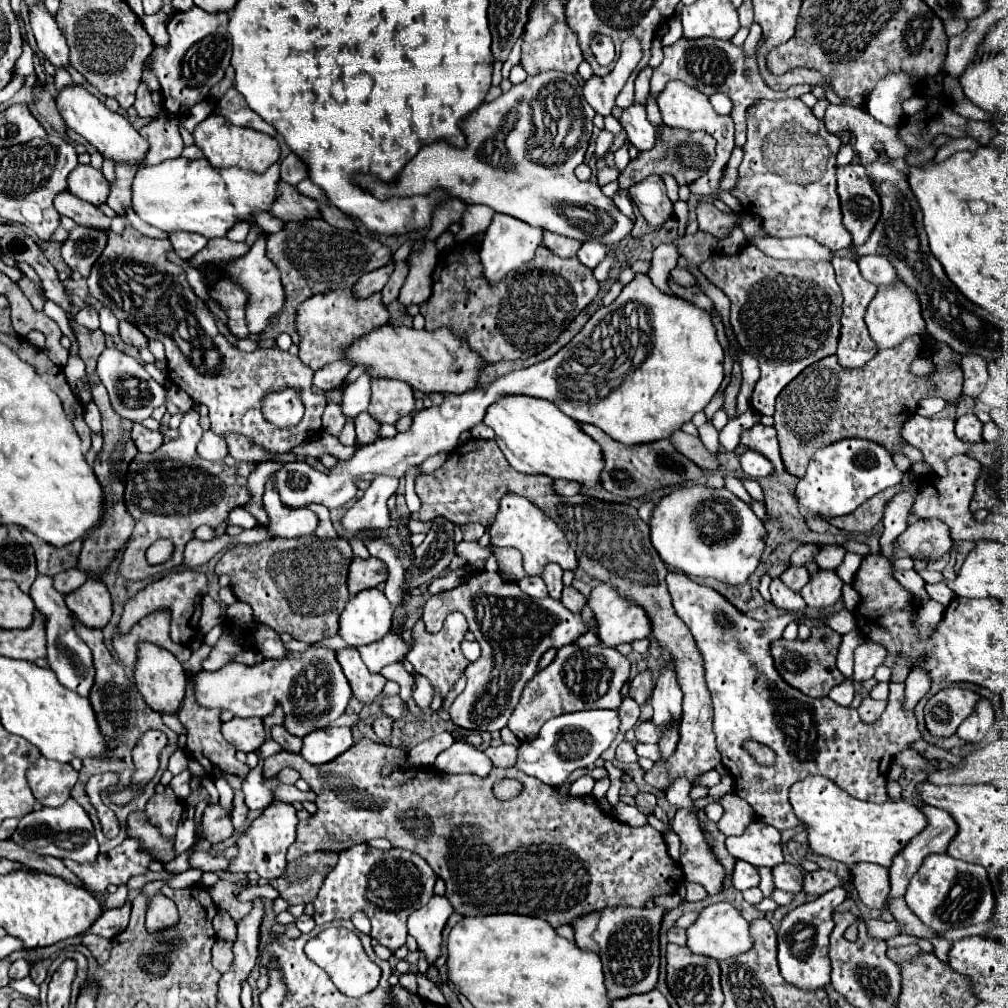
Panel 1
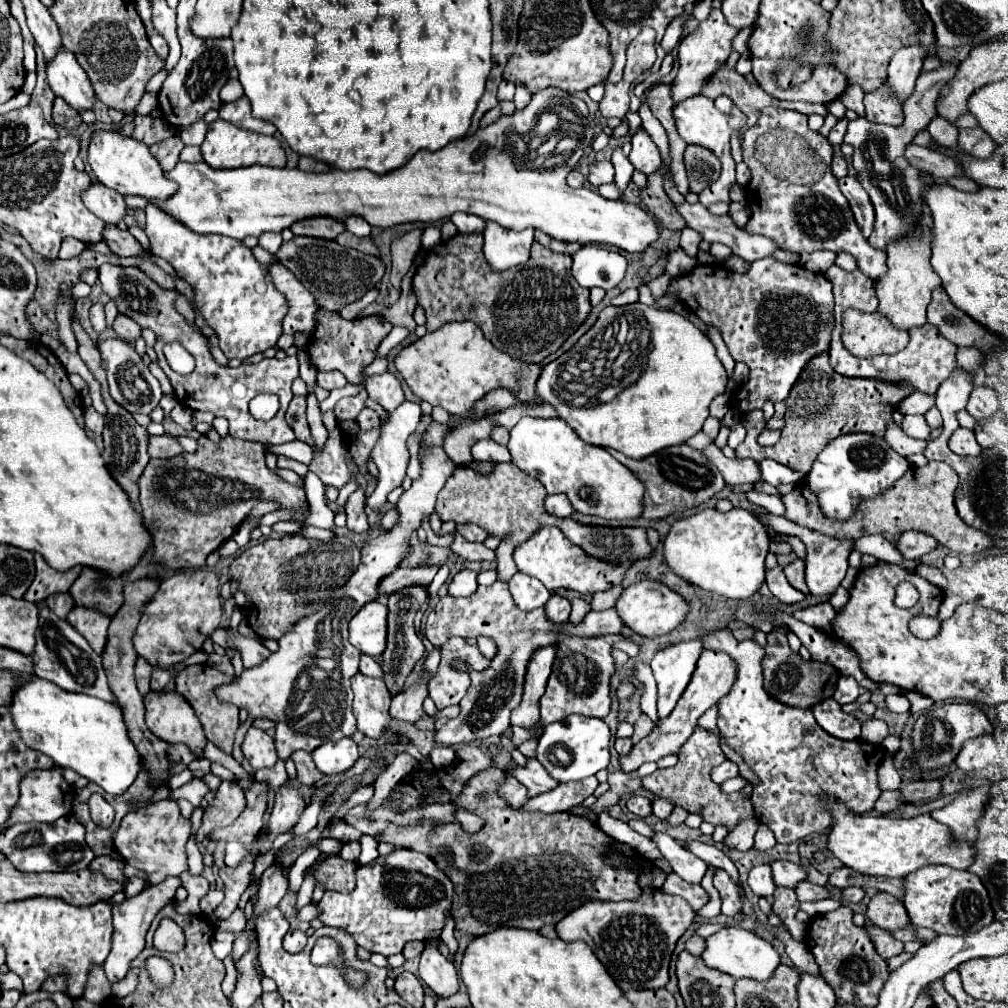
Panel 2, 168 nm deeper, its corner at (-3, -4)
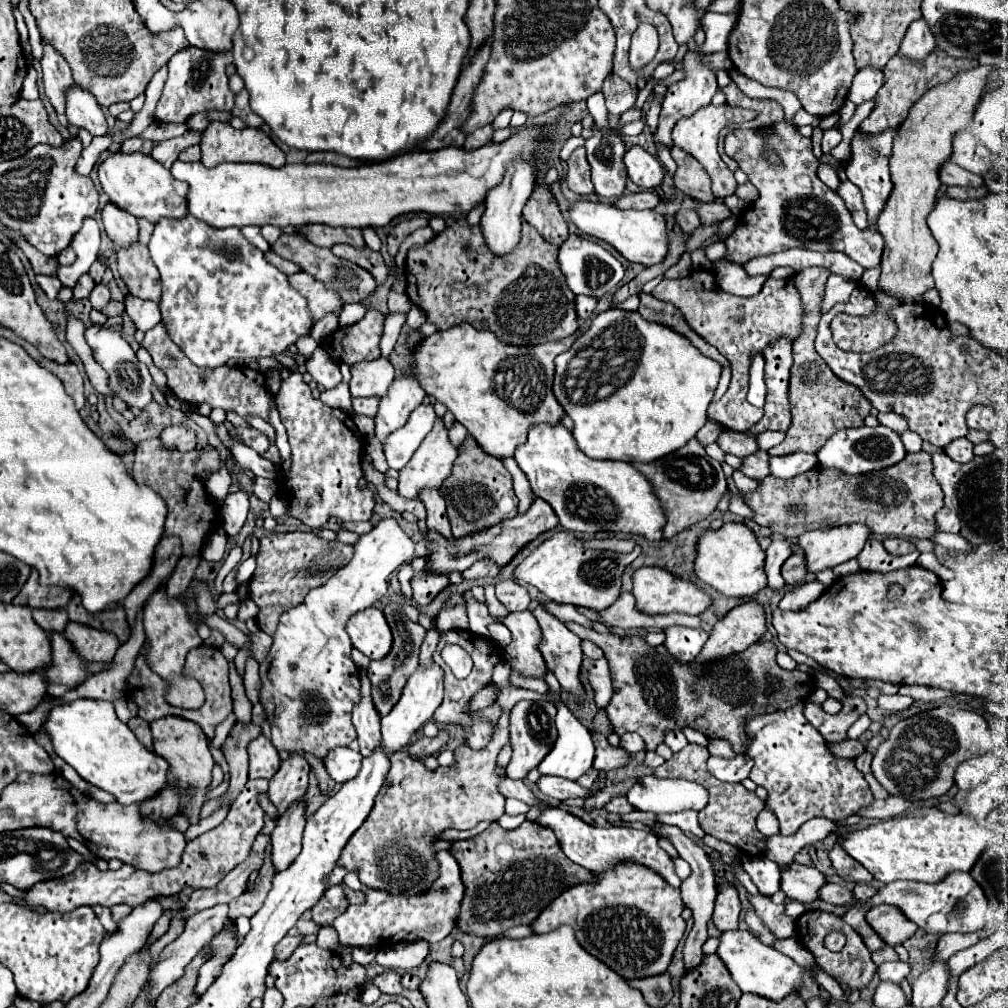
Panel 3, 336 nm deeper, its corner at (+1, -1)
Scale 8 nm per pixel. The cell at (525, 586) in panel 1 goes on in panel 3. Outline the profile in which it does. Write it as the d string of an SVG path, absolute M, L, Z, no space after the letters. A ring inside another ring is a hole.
M503 580L495 586L495 596L497 600L509 610L509 612L521 612L527 610L531 598L525 588L515 584L513 580Z

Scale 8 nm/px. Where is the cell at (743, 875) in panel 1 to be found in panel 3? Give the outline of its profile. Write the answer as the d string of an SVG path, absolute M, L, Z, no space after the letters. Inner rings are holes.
M765 856L743 858L741 866L751 876L753 884L759 888L759 892L763 896L773 896L779 890L781 870L779 870L779 866L773 860L765 858Z

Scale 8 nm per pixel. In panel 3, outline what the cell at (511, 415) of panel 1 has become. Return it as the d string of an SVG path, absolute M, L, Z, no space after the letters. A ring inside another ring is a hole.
M533 426L527 442L515 450L515 462L529 478L533 494L555 510L565 530L625 532L645 536L651 542L663 540L667 520L651 482L633 464L587 458L565 426Z

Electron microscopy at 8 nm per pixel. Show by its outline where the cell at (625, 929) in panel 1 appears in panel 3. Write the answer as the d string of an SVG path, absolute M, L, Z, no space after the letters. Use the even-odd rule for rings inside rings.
M623 862L623 866L615 866L615 870L607 870L607 874L593 872L593 876L595 882L571 886L559 898L555 898L555 902L551 902L551 906L547 906L543 914L539 914L539 920L531 924L533 934L545 934L561 924L569 924L575 930L577 942L591 956L599 958L603 964L621 974L625 980L663 974L685 932L685 920L681 918L681 912L685 908L681 892L671 884L663 882L663 878L655 874L655 870L651 872L647 870L647 866L639 866L637 862Z

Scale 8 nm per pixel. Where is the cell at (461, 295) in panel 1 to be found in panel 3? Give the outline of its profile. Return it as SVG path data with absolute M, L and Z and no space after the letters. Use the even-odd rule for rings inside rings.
M459 218L453 226L447 226L443 232L435 234L433 240L421 246L411 246L405 260L407 276L407 296L411 302L425 310L429 322L439 330L449 330L463 322L475 326L477 330L489 330L505 344L513 346L537 346L551 340L561 340L577 332L577 314L575 314L575 294L567 288L565 278L557 264L557 246L549 246L539 232L523 220L519 246L507 256L491 254L481 226L469 226L465 218Z

